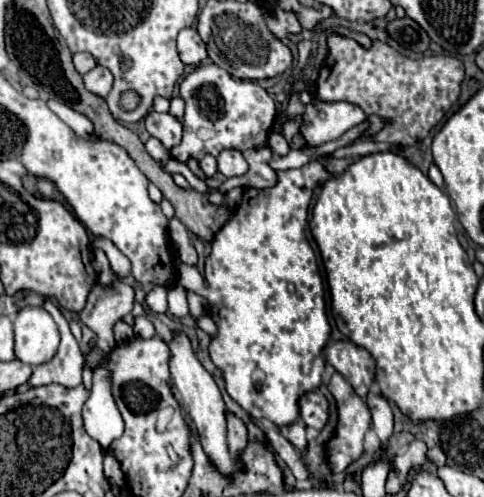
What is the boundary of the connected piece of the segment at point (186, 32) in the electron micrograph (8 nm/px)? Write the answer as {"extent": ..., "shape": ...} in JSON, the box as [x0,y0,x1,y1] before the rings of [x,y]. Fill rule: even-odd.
{"extent":[178,27,208,65],"shape":[[[186,27],[178,33],[178,53],[186,65],[198,65],[208,57],[204,41],[194,27]]]}

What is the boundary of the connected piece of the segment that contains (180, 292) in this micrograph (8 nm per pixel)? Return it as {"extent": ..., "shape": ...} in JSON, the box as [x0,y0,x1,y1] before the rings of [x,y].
{"extent":[168,285,188,317],"shape":[[[174,285],[168,291],[168,311],[174,317],[184,317],[188,315],[188,303],[186,303],[186,295],[184,295],[184,287]]]}

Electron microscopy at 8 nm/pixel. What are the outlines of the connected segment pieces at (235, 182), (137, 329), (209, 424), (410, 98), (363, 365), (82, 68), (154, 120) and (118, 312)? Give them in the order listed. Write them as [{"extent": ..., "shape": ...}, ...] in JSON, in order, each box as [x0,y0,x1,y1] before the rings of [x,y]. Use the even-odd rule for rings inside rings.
[{"extent":[219,147,276,195],"shape":[[[268,147],[247,149],[241,153],[248,162],[248,172],[239,178],[227,179],[219,188],[222,195],[235,187],[265,189],[276,184],[276,171],[269,166],[274,153]]]},{"extent":[134,315,156,339],"shape":[[[142,315],[142,317],[136,317],[136,323],[134,323],[134,333],[142,339],[152,339],[156,335],[154,331],[154,325]]]},{"extent":[168,329,234,475],"shape":[[[180,329],[174,331],[172,341],[168,341],[168,347],[170,347],[170,375],[172,375],[172,383],[176,387],[176,393],[180,397],[180,403],[186,409],[186,413],[192,417],[206,455],[212,459],[212,463],[216,465],[216,469],[220,473],[230,475],[234,471],[234,461],[232,461],[232,455],[230,455],[228,443],[226,443],[226,419],[224,419],[226,405],[222,401],[222,393],[220,393],[218,385],[214,383],[212,375],[202,367],[202,363],[194,355],[192,343],[184,331],[180,331]]]},{"extent":[316,33,464,145],"shape":[[[338,33],[328,35],[326,45],[328,57],[316,81],[316,99],[350,101],[362,107],[364,113],[380,115],[386,123],[374,135],[374,143],[416,145],[460,97],[464,65],[456,57],[432,55],[410,59],[378,39],[370,47],[362,47],[354,39]]]},{"extent":[324,341,374,397],"shape":[[[336,341],[324,347],[324,357],[360,397],[366,397],[374,381],[374,363],[368,351],[356,347],[352,341]]]},{"extent":[74,53,96,75],"shape":[[[74,53],[74,67],[80,75],[84,75],[96,67],[96,59],[92,59],[92,55],[88,53]]]},{"extent":[146,111,182,151],"shape":[[[150,111],[146,115],[146,129],[152,137],[160,139],[160,143],[170,151],[172,147],[180,145],[182,139],[182,125],[168,113]]]},{"extent":[80,281,134,353],"shape":[[[118,281],[112,287],[96,285],[88,295],[88,303],[82,309],[80,319],[98,335],[100,349],[110,353],[116,347],[112,337],[112,325],[126,313],[130,313],[132,307],[134,289],[128,283]]]}]

